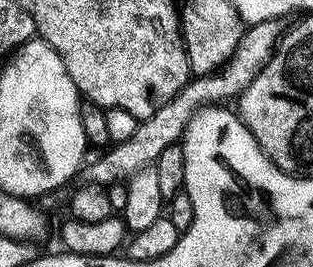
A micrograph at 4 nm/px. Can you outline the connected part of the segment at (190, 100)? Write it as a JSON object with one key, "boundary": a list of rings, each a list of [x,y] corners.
{"boundary":[[[271,20],[250,26],[228,65],[216,73],[190,80],[188,87],[171,103],[161,108],[151,119],[140,122],[138,130],[129,141],[125,144],[114,144],[93,165],[92,163],[86,164],[81,172],[82,182],[114,187],[113,185],[117,183],[128,182],[129,178],[135,176],[139,171],[156,164],[167,149],[180,144],[194,115],[199,110],[227,103],[229,99],[236,100],[250,89],[252,83],[255,83],[255,79],[262,73],[263,67],[273,57],[278,43],[283,38],[285,27],[282,26],[284,24],[280,20]]]}

